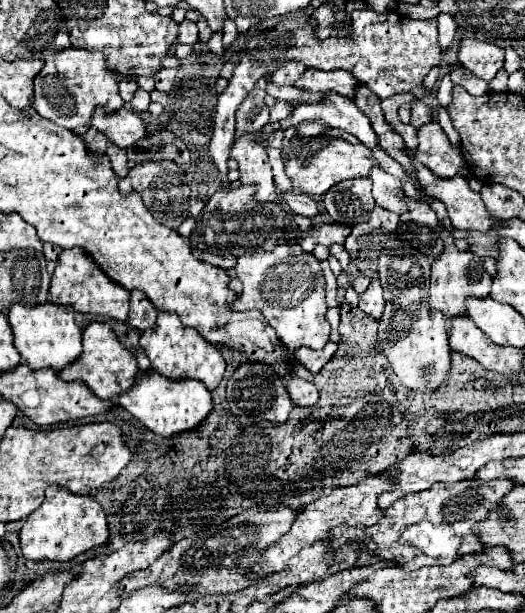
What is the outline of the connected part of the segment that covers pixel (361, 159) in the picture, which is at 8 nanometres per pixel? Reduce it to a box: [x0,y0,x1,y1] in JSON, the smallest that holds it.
[285,139,377,195]

